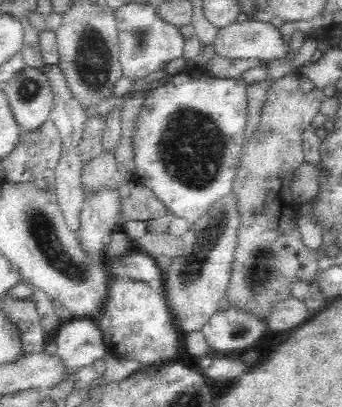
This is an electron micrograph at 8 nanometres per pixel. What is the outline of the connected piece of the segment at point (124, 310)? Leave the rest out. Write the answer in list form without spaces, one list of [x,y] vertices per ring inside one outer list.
[[[114,275],[110,294],[107,311],[96,321],[103,333],[103,344],[107,353],[137,361],[143,366],[156,366],[177,359],[186,351],[186,331],[179,327],[164,291],[154,289],[145,281]]]

